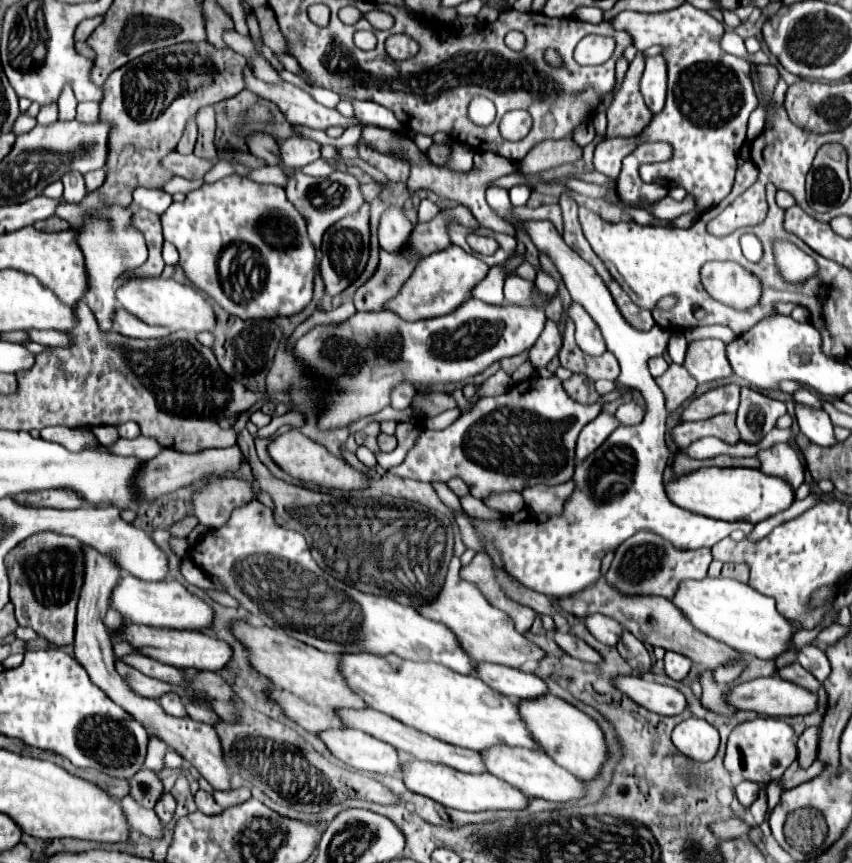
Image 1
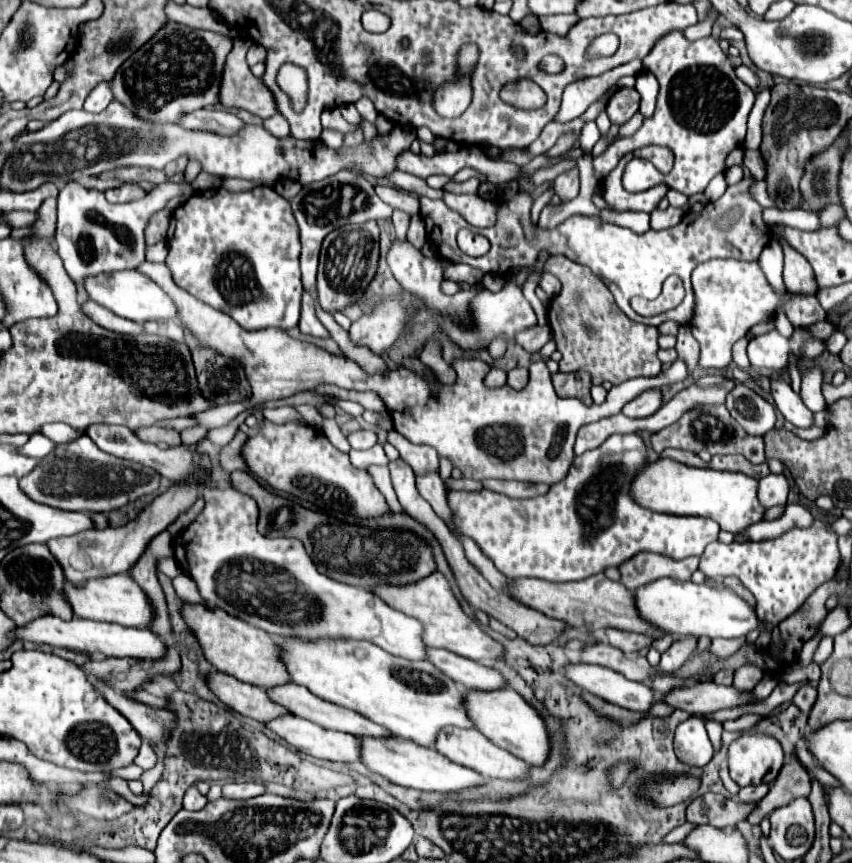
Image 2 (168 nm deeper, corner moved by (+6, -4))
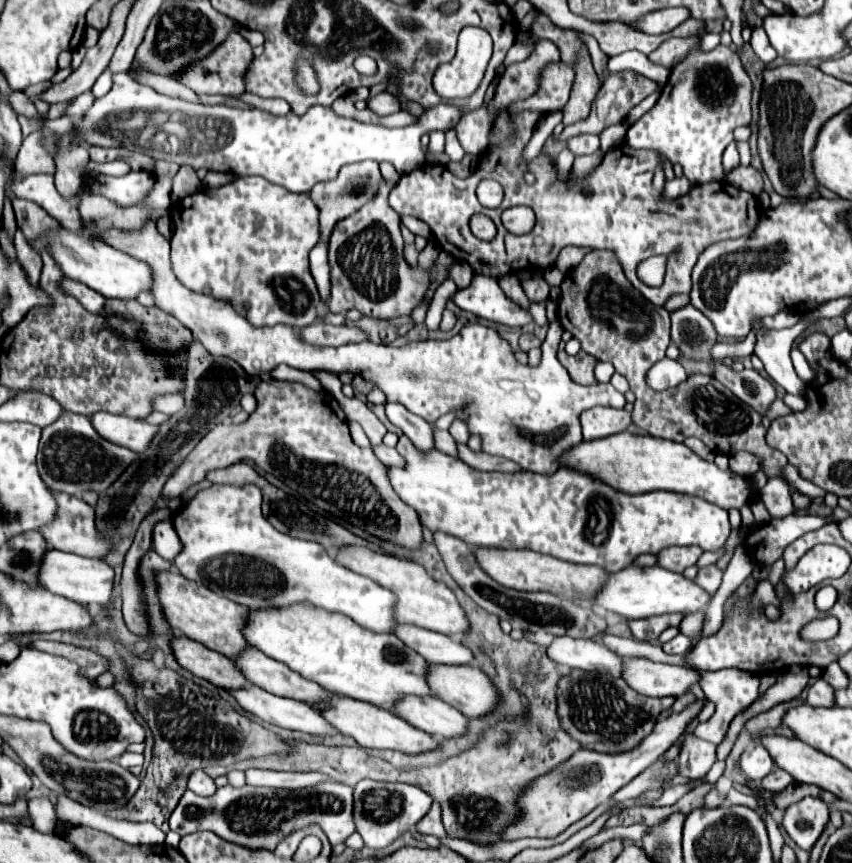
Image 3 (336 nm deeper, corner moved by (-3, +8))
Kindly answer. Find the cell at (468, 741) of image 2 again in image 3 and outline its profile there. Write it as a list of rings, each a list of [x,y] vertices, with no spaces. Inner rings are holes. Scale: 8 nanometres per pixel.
[[[403,699],[403,707],[395,707],[395,713],[441,739],[463,737],[469,729],[469,719],[441,699]]]

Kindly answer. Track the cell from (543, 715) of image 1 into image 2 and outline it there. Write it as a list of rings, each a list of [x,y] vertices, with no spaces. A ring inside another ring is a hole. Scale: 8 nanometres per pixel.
[[[514,689],[464,691],[464,703],[466,713],[470,715],[470,719],[474,719],[474,727],[490,741],[494,741],[494,745],[510,751],[512,755],[518,755],[518,759],[524,759],[532,765],[542,765],[546,761],[550,743],[544,719]]]

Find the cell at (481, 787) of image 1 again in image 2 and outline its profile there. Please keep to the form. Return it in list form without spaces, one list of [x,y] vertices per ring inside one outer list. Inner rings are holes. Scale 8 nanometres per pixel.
[[[356,735],[356,739],[362,743],[362,759],[360,761],[370,771],[384,775],[386,779],[390,779],[396,785],[414,787],[414,789],[422,789],[422,791],[458,791],[458,789],[464,789],[464,787],[484,783],[484,777],[478,775],[476,771],[472,771],[464,765],[452,763],[450,759],[440,755],[436,749],[422,747],[422,745],[406,741],[402,737],[374,739],[370,735],[366,735],[366,737]]]

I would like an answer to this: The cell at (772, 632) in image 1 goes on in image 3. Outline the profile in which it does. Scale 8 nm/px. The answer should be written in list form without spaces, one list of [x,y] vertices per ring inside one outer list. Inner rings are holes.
[[[629,565],[627,569],[619,573],[611,573],[607,583],[603,585],[603,591],[595,595],[595,605],[599,609],[617,613],[627,619],[639,619],[639,617],[653,617],[653,615],[663,615],[663,613],[699,613],[705,611],[709,605],[711,595],[699,587],[695,581],[687,579],[683,573],[675,573],[663,567],[633,567]]]

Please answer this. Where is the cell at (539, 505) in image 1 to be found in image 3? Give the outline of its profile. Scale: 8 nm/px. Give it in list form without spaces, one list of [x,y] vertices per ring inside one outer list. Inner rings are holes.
[[[457,445],[457,447],[459,447],[459,459],[465,461],[469,467],[475,467],[477,471],[501,471],[501,473],[523,471],[515,461],[507,461],[507,459],[483,455],[483,453],[473,453],[467,445]]]

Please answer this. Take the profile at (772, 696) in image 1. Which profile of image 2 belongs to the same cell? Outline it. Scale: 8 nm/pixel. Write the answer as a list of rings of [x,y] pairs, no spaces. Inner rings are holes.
[[[714,681],[694,683],[694,687],[676,687],[664,695],[664,703],[688,713],[712,713],[752,701],[754,699],[750,693],[738,693],[738,689],[716,685]]]

